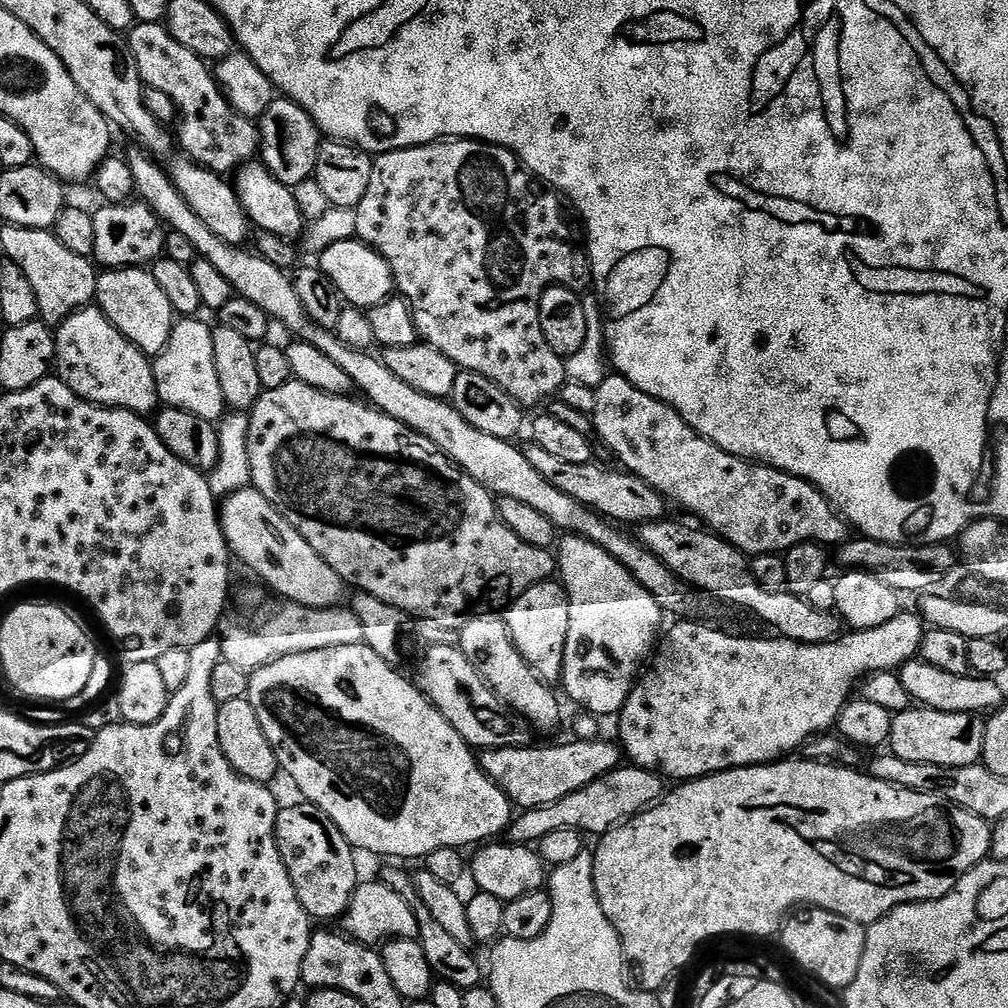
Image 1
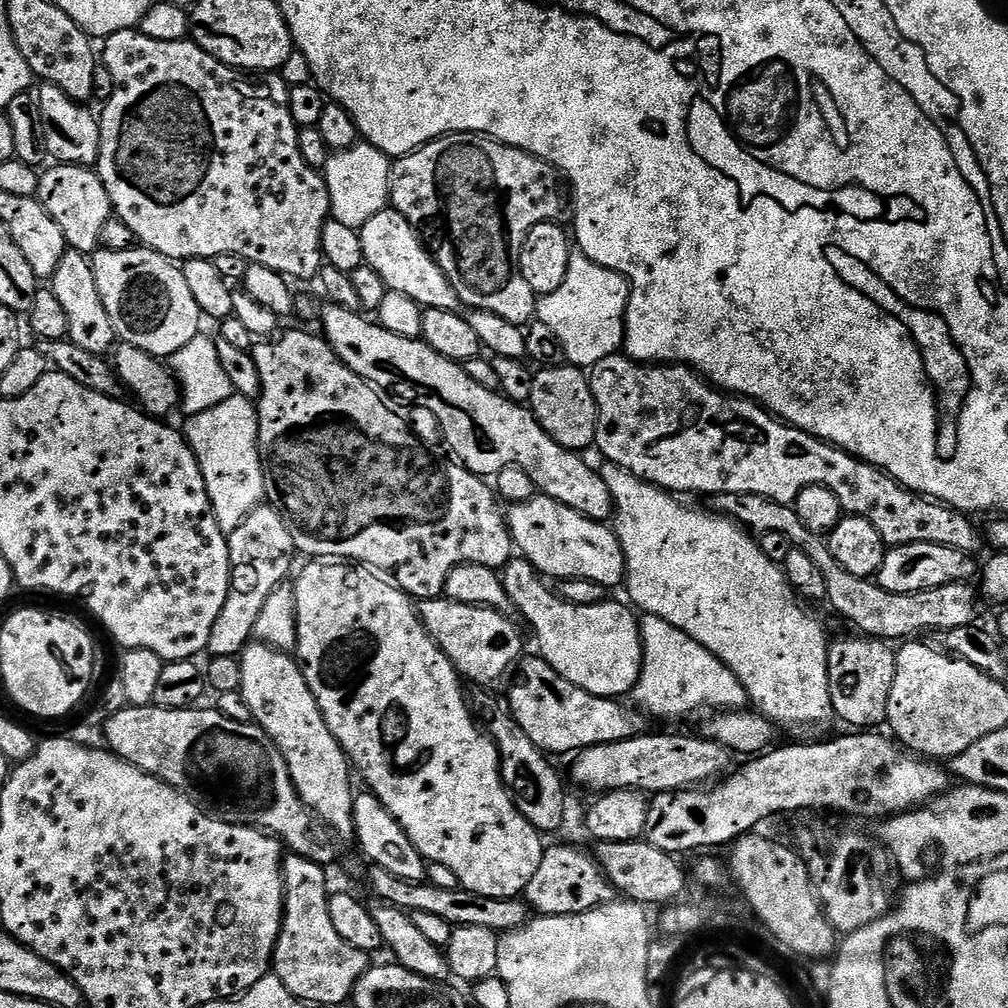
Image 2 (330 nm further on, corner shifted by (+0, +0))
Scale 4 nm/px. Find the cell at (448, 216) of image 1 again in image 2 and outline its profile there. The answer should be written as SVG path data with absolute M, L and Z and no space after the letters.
M453 134L423 144L393 163L390 204L419 232L465 309L498 314L506 322L527 326L533 323L538 297L523 277L520 255L532 227L561 219L564 200L560 197L559 179L551 164L520 148L502 144L490 136Z

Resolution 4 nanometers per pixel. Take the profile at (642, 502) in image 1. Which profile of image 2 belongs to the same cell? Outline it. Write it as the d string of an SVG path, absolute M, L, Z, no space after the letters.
M725 492L715 497L714 504L719 515L735 520L741 528L757 537L779 532L786 534L795 551L807 554L818 565L818 571L821 572L828 591L826 604L829 604L846 623L853 624L860 631L857 633L865 637L885 642L908 642L919 637L916 636L919 632L939 634L946 630L958 630L958 626L970 626L981 619L979 616L982 600L971 583L950 583L914 594L890 594L890 590L882 590L882 586L877 584L875 579L850 574L850 570L842 570L842 566L838 566L838 558L830 554L827 539L821 533L809 530L802 523L802 518L798 518L796 509L791 504L779 504L765 496L735 496Z

